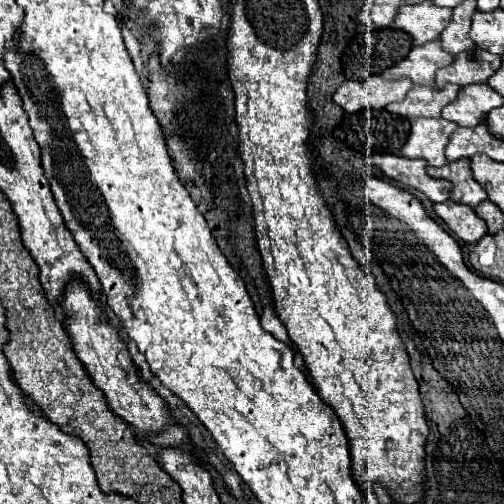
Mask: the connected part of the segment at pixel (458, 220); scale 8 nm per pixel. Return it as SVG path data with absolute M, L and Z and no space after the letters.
M446 200L436 204L434 210L446 222L446 226L466 244L474 244L486 234L484 220L478 218L476 212L468 206L460 206L452 200Z

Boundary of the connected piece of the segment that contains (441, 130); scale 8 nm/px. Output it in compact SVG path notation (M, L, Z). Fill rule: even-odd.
M416 118L410 130L410 138L402 148L402 156L424 158L430 166L444 166L444 148L456 128L458 126L454 122L444 118Z

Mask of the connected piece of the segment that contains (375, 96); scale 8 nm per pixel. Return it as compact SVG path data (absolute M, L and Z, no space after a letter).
M372 76L362 82L346 80L332 96L332 100L348 114L354 114L362 108L384 108L390 102L400 102L406 98L406 92L412 88L412 82L400 78L388 82L380 76Z

